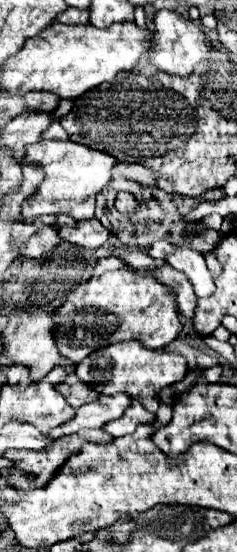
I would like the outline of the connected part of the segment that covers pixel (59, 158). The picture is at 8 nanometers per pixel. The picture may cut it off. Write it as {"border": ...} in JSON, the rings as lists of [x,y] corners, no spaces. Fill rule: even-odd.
{"border":[[[41,140],[27,148],[27,156],[21,164],[37,164],[45,170],[45,182],[27,202],[23,202],[23,216],[35,220],[43,214],[69,214],[75,220],[83,220],[94,217],[96,195],[109,184],[111,172],[119,160],[71,140]]]}

